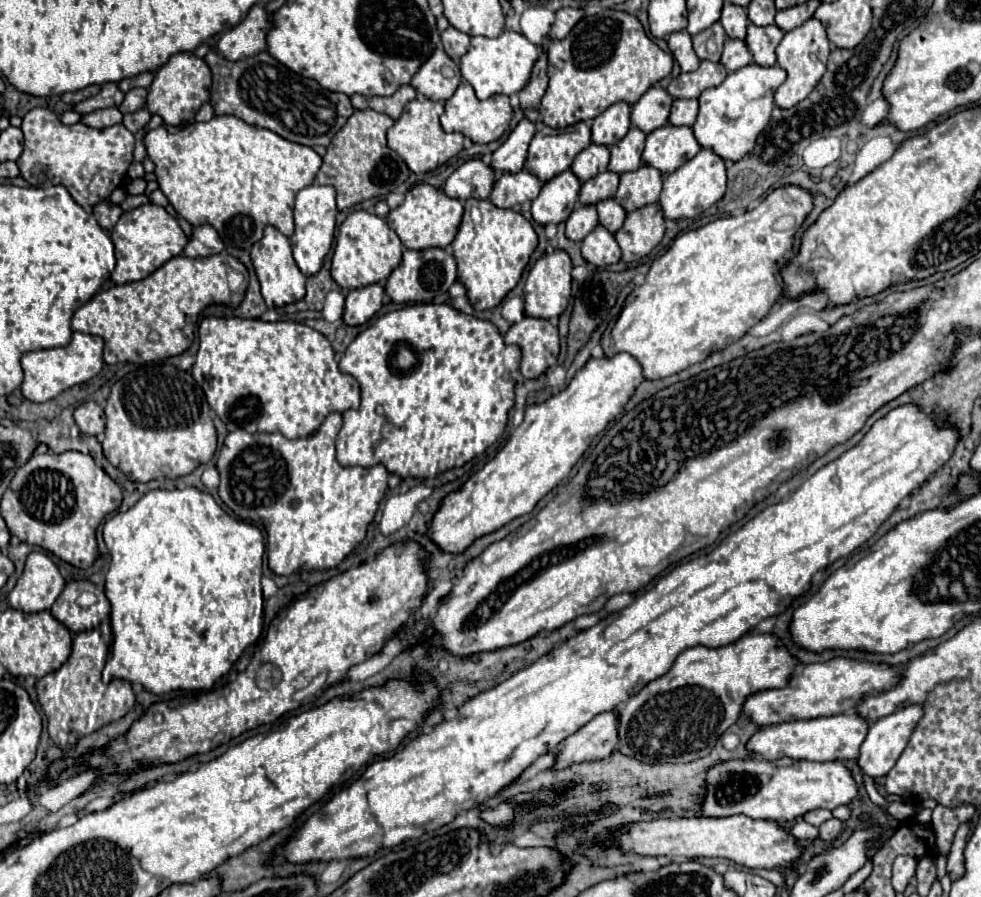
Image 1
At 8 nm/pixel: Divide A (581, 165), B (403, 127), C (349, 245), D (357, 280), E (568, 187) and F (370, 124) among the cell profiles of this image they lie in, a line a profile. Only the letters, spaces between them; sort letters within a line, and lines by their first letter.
A
B
C D
E
F

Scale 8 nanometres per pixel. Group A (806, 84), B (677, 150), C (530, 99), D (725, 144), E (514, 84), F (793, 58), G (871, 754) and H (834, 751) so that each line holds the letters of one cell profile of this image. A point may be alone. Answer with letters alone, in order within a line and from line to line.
A F
B
C
D
E
G
H

